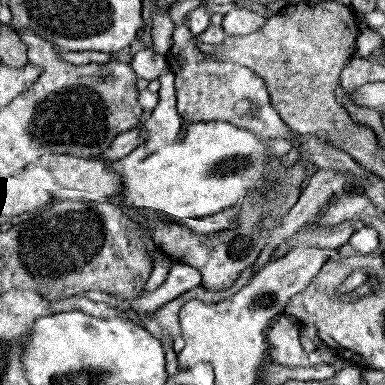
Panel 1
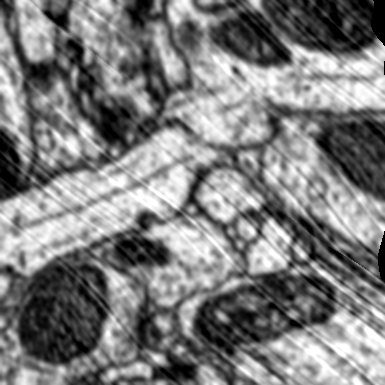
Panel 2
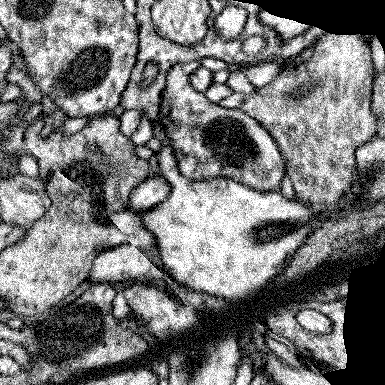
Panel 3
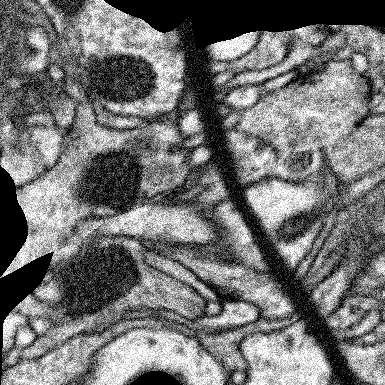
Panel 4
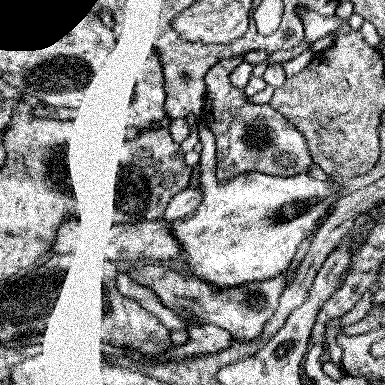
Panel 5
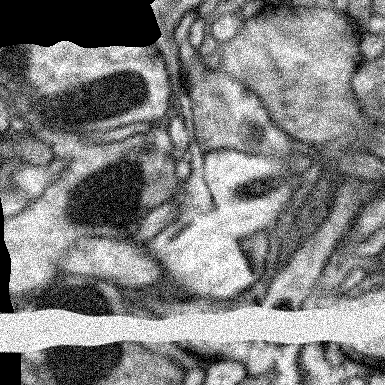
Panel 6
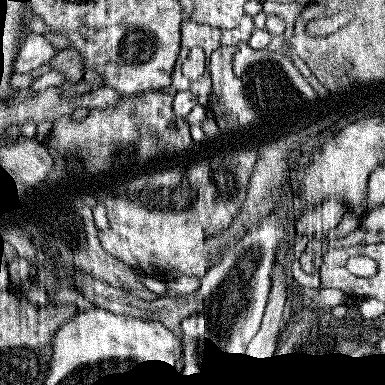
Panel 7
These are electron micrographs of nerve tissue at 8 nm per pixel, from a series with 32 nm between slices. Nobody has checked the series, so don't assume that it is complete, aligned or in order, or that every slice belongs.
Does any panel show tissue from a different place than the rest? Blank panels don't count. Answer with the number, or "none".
2

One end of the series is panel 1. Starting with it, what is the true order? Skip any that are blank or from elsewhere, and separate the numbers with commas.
1, 6, 4, 5, 3, 7

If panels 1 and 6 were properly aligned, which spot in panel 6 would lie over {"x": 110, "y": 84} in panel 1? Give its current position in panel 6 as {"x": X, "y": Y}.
{"x": 152, "y": 154}

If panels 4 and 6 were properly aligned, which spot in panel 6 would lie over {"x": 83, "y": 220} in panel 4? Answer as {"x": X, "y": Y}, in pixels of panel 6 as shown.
{"x": 83, "y": 239}

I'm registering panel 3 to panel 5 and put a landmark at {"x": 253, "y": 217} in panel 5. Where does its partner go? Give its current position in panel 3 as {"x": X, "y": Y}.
{"x": 225, "y": 228}

